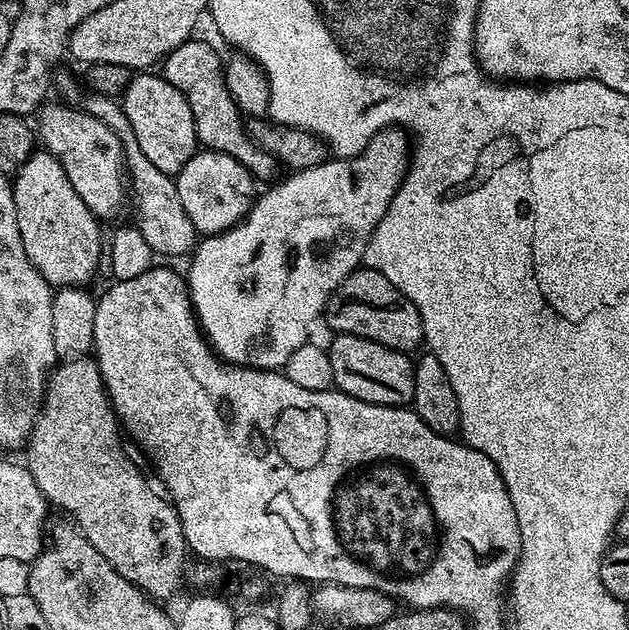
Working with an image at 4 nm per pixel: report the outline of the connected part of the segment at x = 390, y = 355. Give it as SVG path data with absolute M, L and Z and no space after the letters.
M337 334L334 339L333 343L328 343L327 349L333 372L333 386L336 389L380 406L408 407L412 403L415 392L415 362L406 351L392 350L375 340L367 340L354 334Z

